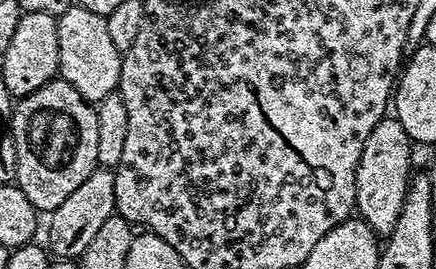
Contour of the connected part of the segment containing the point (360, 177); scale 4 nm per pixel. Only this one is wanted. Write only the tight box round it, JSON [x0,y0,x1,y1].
[355,116,413,236]

